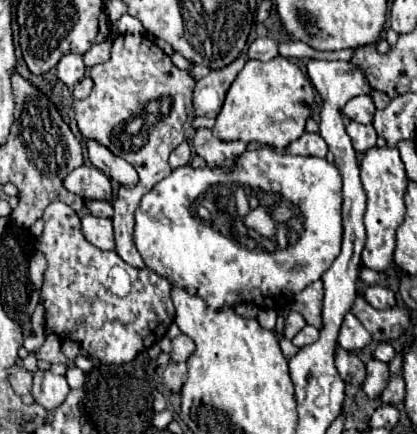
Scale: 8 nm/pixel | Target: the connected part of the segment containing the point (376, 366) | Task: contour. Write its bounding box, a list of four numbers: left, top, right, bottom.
[363,360,389,400]

